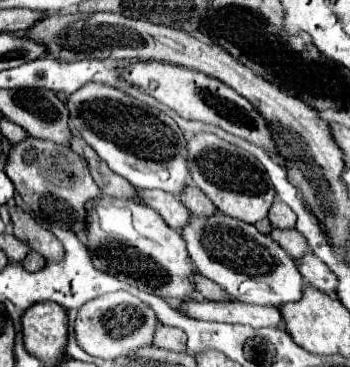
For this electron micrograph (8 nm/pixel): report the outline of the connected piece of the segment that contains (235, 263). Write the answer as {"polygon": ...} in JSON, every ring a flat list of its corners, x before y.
{"polygon":[[220,211,210,217,192,215,190,223,182,227,182,239,186,241,186,251,196,271,218,283,232,299,278,307,282,303,298,301,302,293,304,281,294,259,270,235,262,235,250,223]]}

